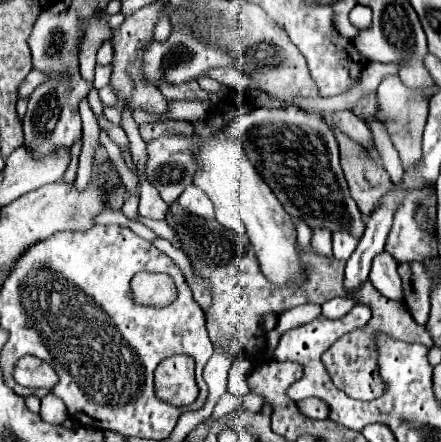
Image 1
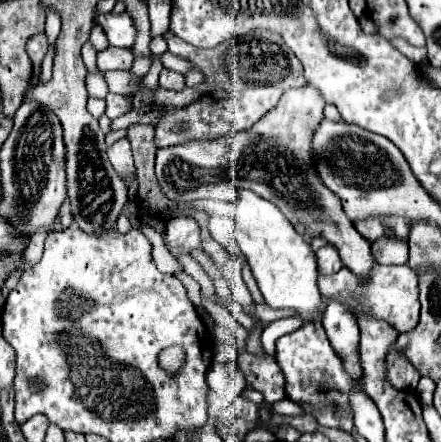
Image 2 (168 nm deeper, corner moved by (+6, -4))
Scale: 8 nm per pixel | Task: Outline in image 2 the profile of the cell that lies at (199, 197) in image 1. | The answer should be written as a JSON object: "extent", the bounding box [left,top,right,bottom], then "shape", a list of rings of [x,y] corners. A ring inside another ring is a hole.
{"extent":[164,218,200,258],"shape":[[[174,218],[166,222],[164,230],[166,246],[174,258],[182,254],[190,254],[200,246],[200,232],[198,224],[190,218]]]}

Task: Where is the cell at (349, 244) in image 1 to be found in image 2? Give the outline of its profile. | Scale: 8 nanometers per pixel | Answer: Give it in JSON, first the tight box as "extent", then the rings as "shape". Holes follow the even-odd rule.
{"extent":[316,244,342,274],"shape":[[[332,244],[316,250],[316,258],[318,258],[320,274],[336,274],[342,268],[342,260],[338,256],[338,250]]]}

